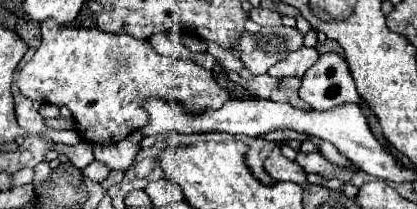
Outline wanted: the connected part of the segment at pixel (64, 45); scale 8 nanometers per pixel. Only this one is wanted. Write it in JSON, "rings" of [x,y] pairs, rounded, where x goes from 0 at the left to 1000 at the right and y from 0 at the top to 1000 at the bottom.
{"rings":[[[113,91],[98,120],[98,215],[84,244],[79,278],[46,349],[41,407],[60,464],[94,493],[127,493],[156,502],[185,589],[185,627],[199,675],[223,675],[237,694],[266,694],[300,665],[309,636],[338,617],[353,589],[353,531],[338,493],[357,464],[391,464],[415,483],[453,531],[482,531],[492,512],[530,512],[549,445],[530,426],[506,340],[439,282],[410,282],[372,254],[357,196],[319,187],[314,167],[295,158],[247,158],[237,139],[161,139],[137,120],[132,100]]]}

